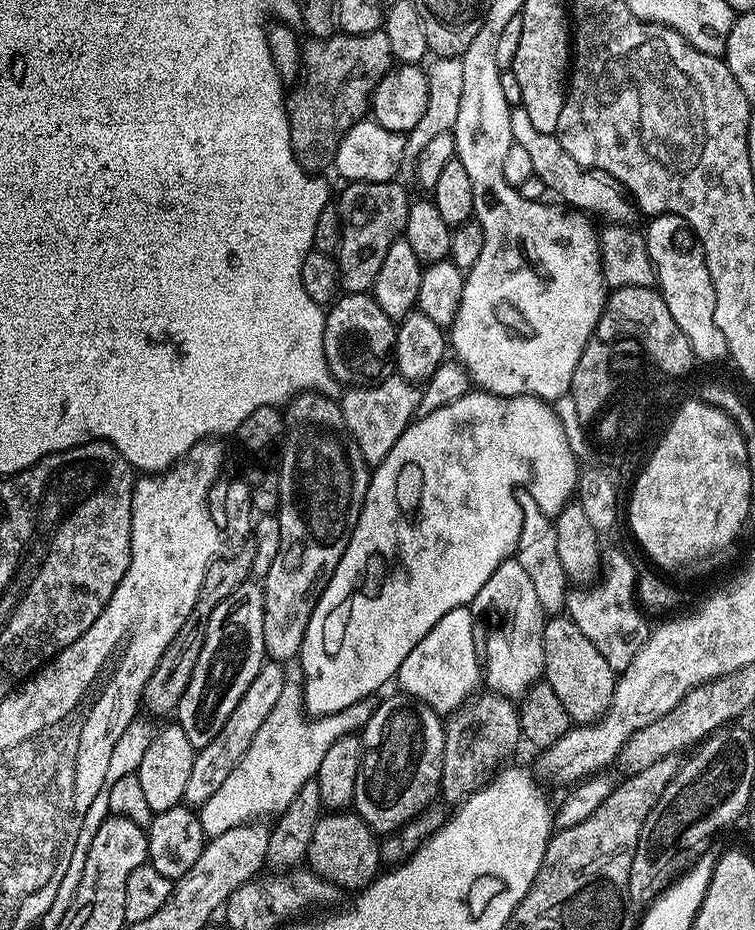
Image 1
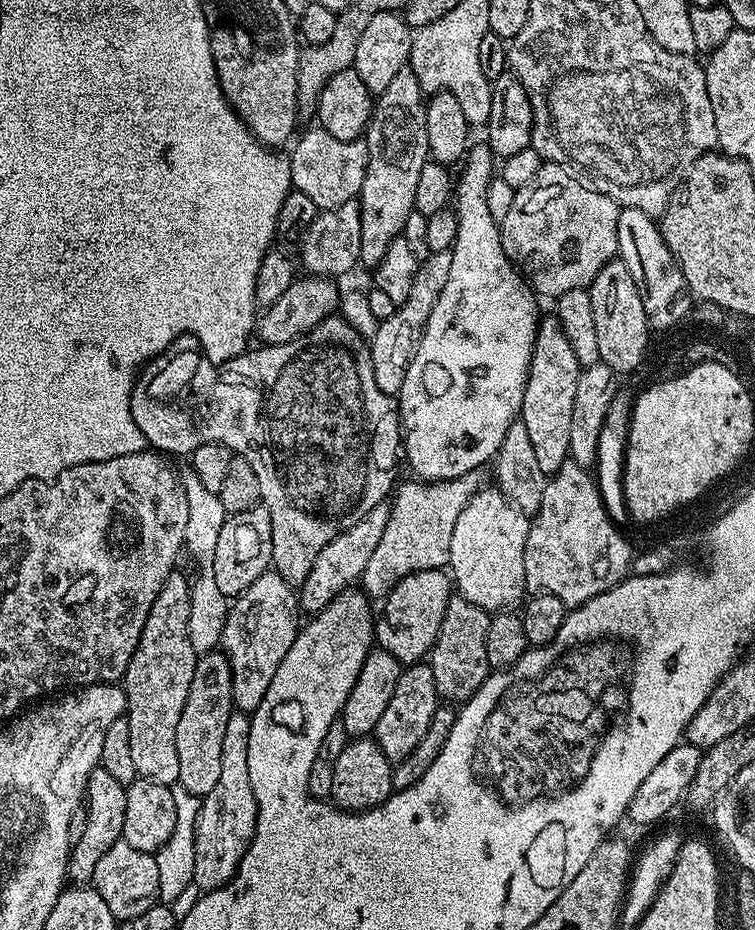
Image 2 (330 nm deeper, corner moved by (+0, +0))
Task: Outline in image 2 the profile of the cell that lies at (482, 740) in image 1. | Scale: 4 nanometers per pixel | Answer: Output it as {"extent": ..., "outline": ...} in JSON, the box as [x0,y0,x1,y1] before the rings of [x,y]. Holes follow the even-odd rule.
{"extent":[430,594,492,702],"outline":[[[453,594],[446,606],[446,618],[442,618],[442,626],[438,638],[430,653],[430,663],[434,674],[436,695],[444,702],[463,702],[479,690],[482,682],[490,674],[486,658],[486,630],[490,626],[492,616],[474,602],[466,602],[458,594]]]}

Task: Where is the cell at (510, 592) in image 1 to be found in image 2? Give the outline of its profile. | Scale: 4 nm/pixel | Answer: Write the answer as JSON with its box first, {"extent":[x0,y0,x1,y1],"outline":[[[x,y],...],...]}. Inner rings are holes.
{"extent":[447,487,529,614],"outline":[[[484,487],[470,498],[454,525],[447,565],[459,596],[489,614],[515,609],[525,599],[524,555],[529,523],[529,517],[518,511],[499,487]]]}

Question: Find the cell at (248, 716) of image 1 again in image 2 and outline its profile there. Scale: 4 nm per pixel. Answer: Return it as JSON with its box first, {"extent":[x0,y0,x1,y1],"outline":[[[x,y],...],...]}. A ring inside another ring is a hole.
{"extent":[222,570,302,714],"outline":[[[274,570],[263,572],[241,596],[231,601],[222,637],[222,651],[230,662],[232,671],[232,703],[239,711],[249,714],[256,711],[282,658],[290,650],[298,629],[301,627],[302,609],[298,592]]]}

